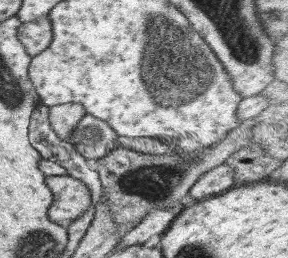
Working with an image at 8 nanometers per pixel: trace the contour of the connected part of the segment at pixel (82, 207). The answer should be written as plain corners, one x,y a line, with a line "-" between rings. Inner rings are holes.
70,175
46,177
46,185
52,191
52,206
48,208
48,218
52,222
75,221
92,204
92,192

